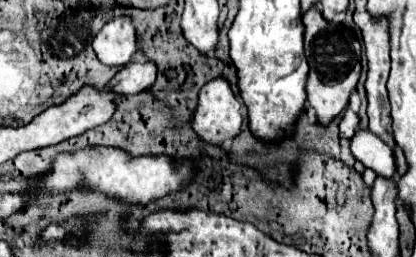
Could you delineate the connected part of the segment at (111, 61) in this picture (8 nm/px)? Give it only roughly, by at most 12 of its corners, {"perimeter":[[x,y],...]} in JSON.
{"perimeter":[[113,18],[93,38],[101,64],[121,68],[137,50],[131,18]]}

